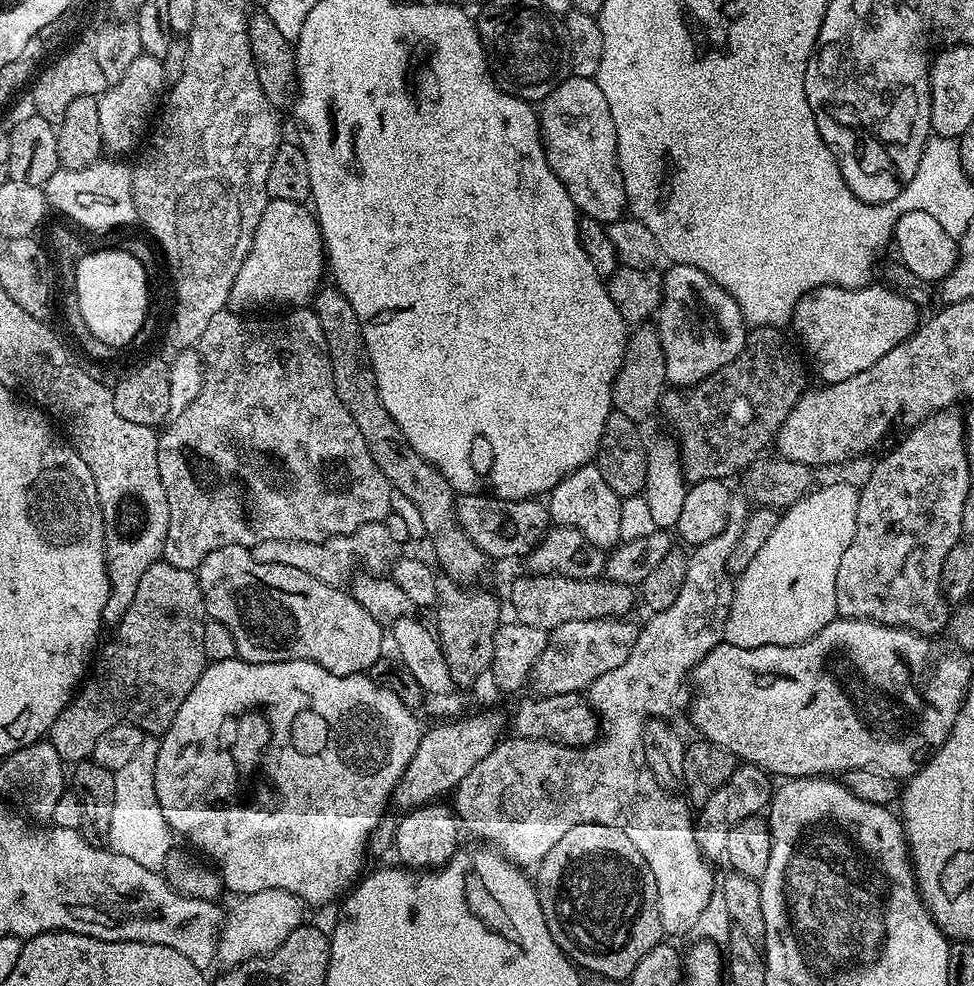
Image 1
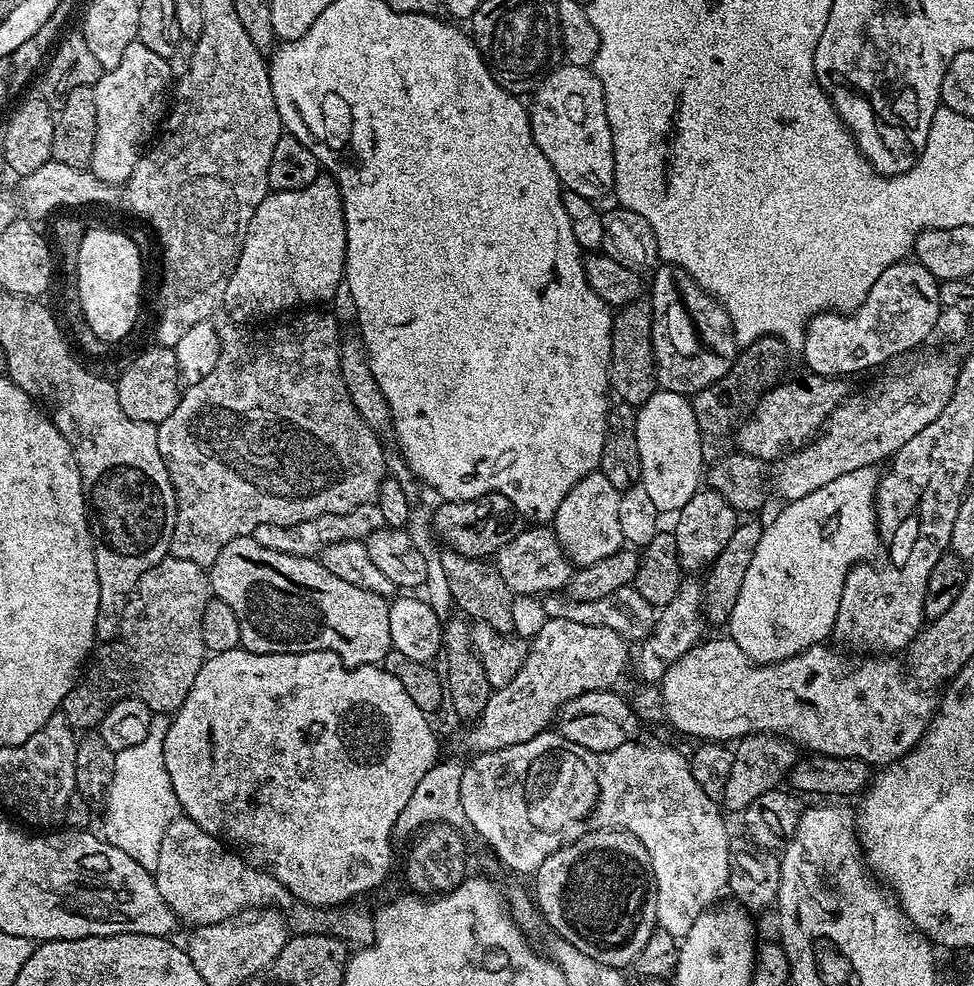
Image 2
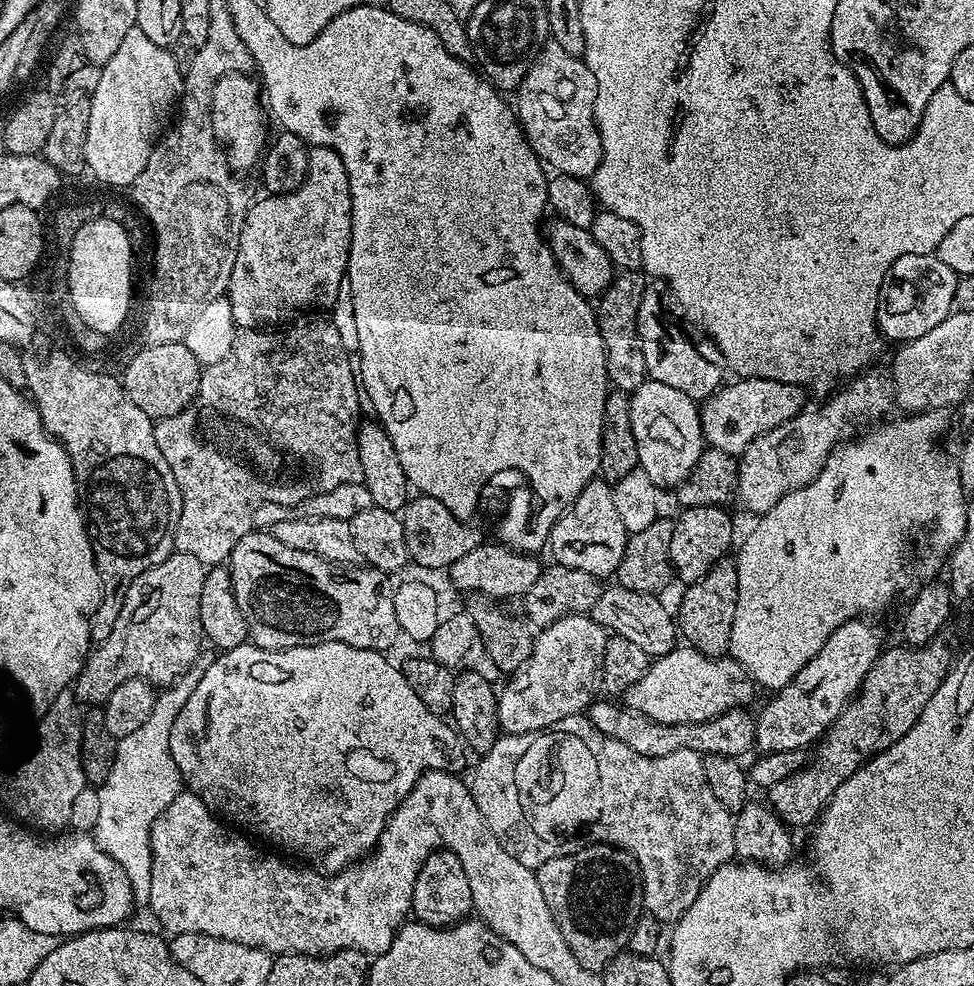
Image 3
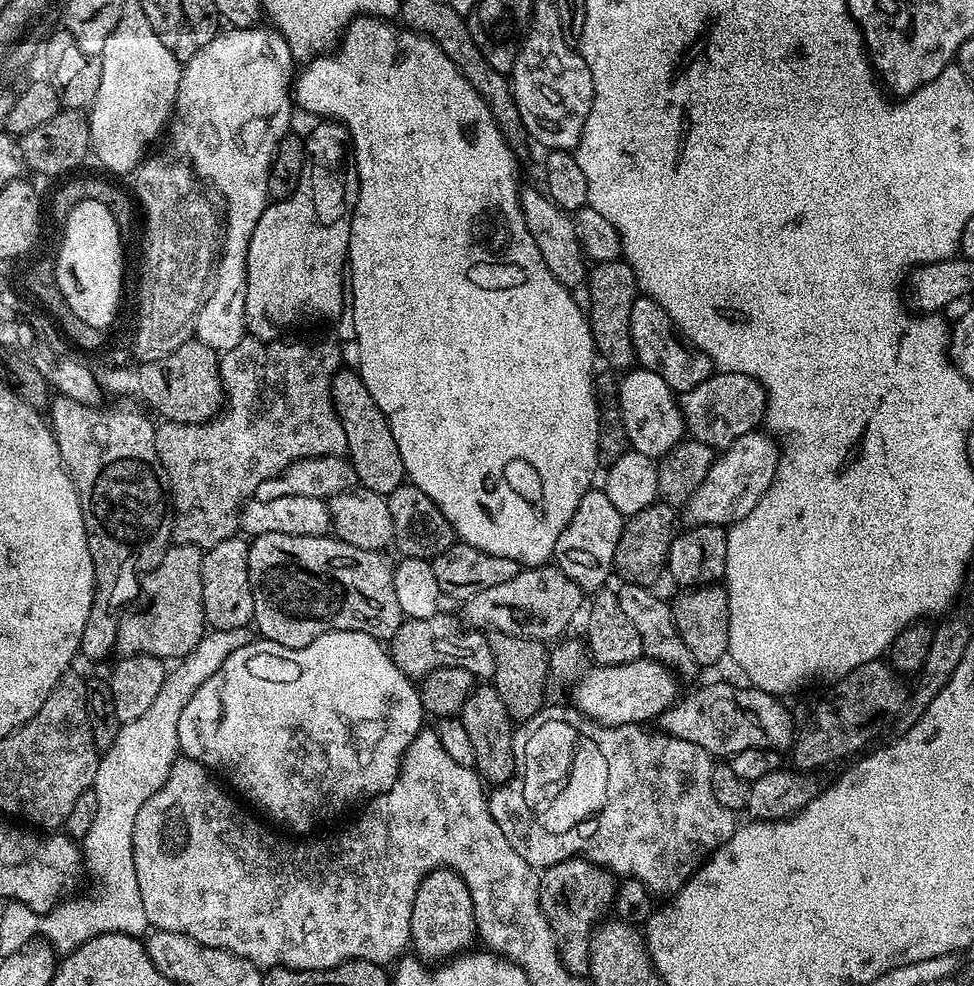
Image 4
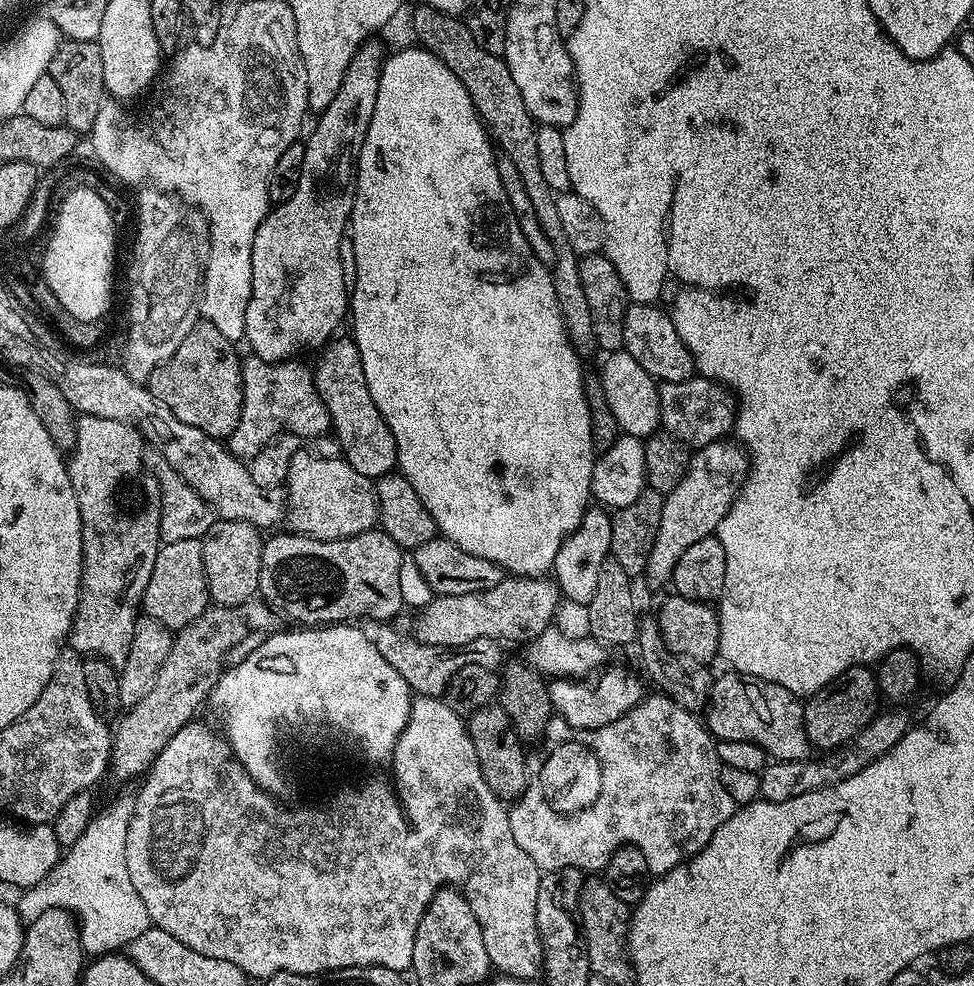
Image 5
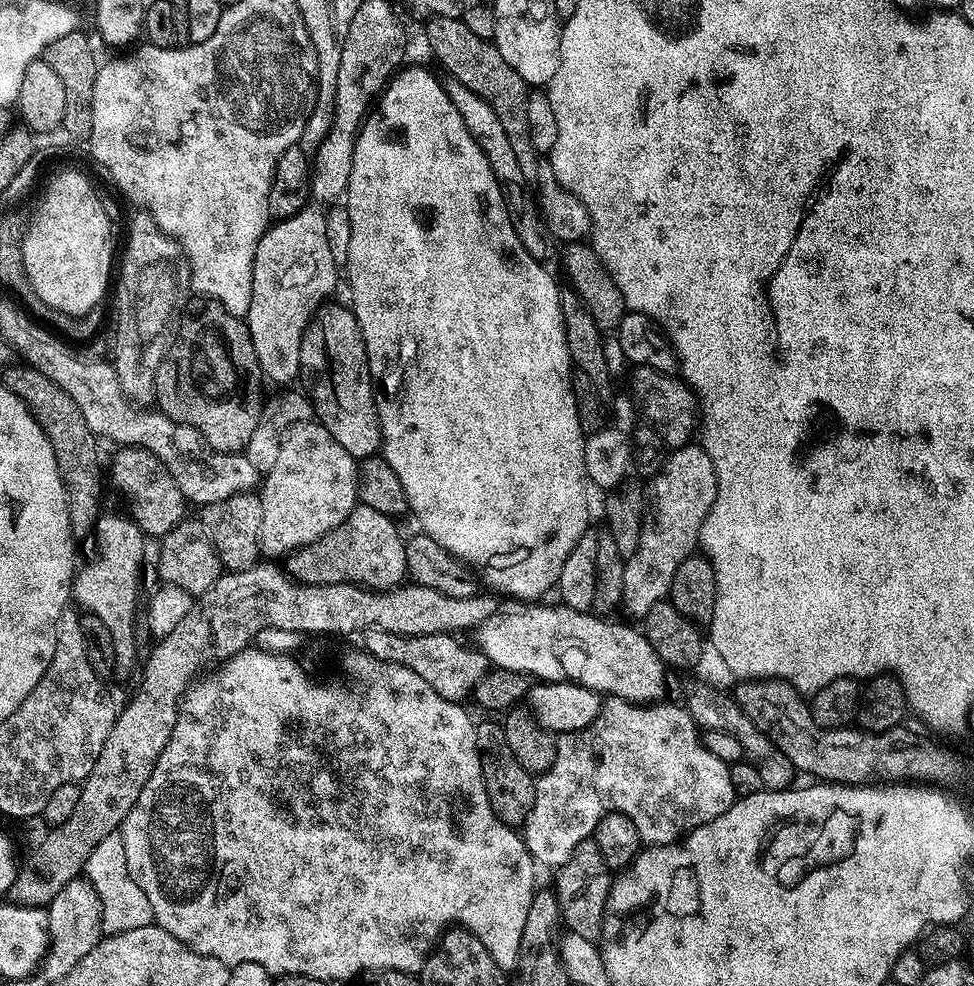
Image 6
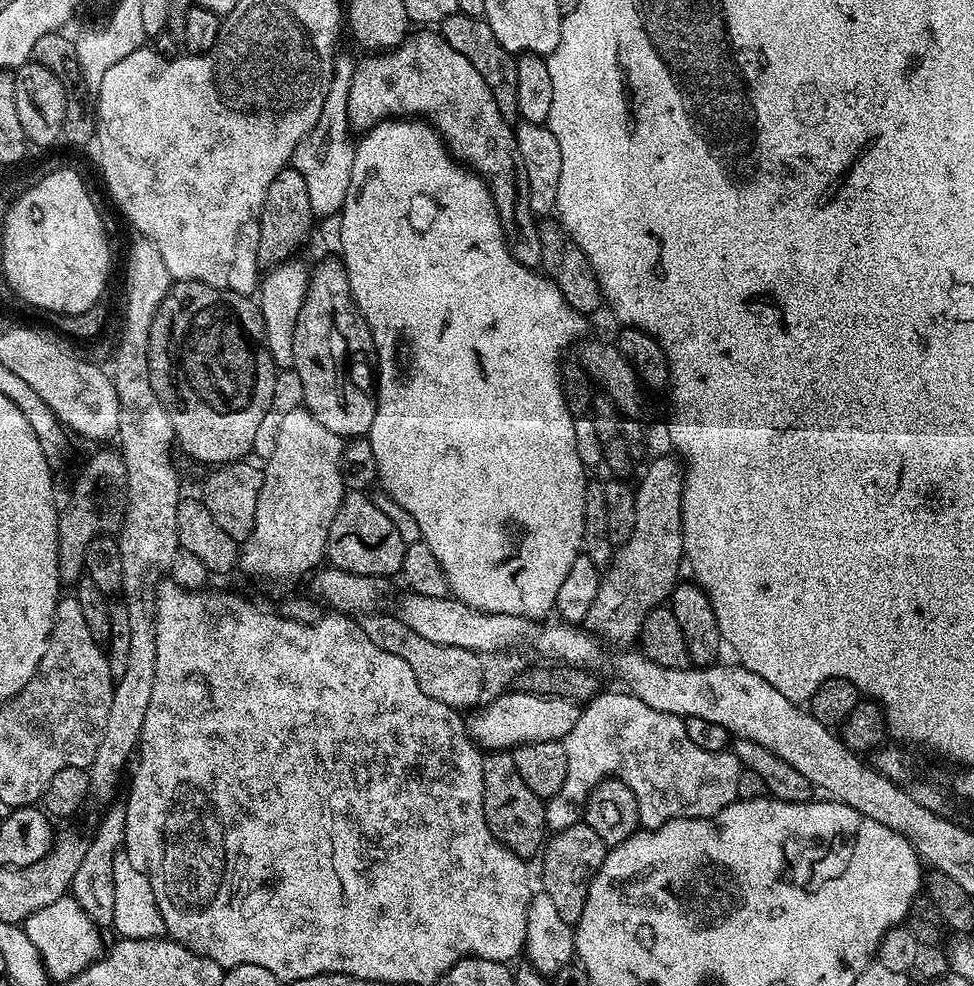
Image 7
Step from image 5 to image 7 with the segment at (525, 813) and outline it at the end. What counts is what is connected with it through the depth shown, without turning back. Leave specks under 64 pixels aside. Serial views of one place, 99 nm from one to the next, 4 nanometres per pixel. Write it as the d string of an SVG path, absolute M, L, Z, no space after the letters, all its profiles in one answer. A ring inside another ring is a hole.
M627 690L619 691L597 692L595 698L580 708L580 717L578 722L574 722L574 730L570 730L570 734L562 741L566 750L566 782L562 782L562 790L547 801L544 810L547 827L553 833L581 823L588 803L588 793L605 778L615 778L630 786L638 802L641 825L648 830L671 820L713 816L738 799L738 774L742 765L735 751L701 750L699 746L694 746L694 742L690 742L690 734L686 734L686 726L681 717L654 710Z

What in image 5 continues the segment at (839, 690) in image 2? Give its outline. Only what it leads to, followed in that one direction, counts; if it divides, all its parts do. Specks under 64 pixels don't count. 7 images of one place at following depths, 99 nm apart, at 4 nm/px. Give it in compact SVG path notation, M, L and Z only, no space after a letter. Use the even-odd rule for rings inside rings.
M605 667L595 678L556 678L549 683L548 693L553 713L559 719L561 716L568 723L569 729L610 726L610 722L618 722L618 718L622 718L644 699L646 689L643 679L640 681L634 673L627 672L624 668L607 668Z

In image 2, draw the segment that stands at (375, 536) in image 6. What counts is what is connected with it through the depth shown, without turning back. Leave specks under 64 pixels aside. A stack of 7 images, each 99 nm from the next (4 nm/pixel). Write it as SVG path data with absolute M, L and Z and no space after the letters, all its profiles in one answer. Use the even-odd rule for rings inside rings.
M255 535L234 538L234 542L226 542L226 546L222 546L218 558L214 558L214 562L208 572L208 582L211 595L217 600L226 602L226 606L230 606L230 610L234 610L234 614L238 614L240 647L246 649L247 652L257 652L258 654L333 652L341 656L348 667L361 668L363 664L379 665L386 658L386 654L393 651L392 639L390 638L389 601L385 597L374 594L370 590L362 590L362 586L350 586L350 582L342 582L342 578L337 578L335 574L330 574L330 570L326 570L326 566L319 559L311 556L291 556L288 552L270 550L266 546L259 544Z

